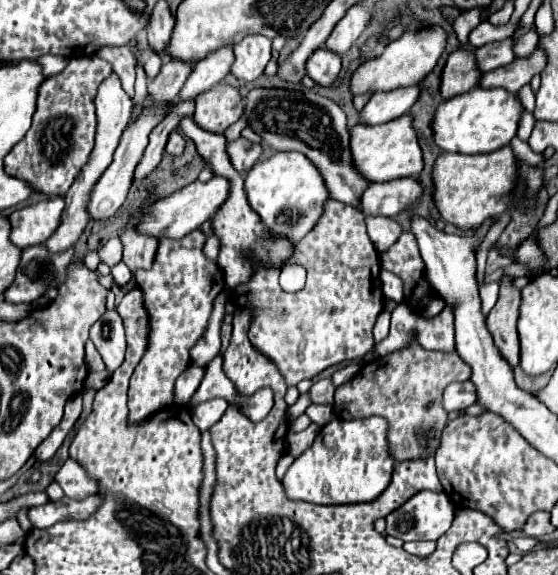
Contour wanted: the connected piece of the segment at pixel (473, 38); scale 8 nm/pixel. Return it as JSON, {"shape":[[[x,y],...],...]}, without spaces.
{"shape":[[[482,21],[468,37],[468,41],[474,45],[474,47],[482,47],[486,43],[492,43],[492,41],[504,41],[508,37],[512,37],[514,29],[512,29],[512,23],[510,25],[490,25],[488,21]]]}

